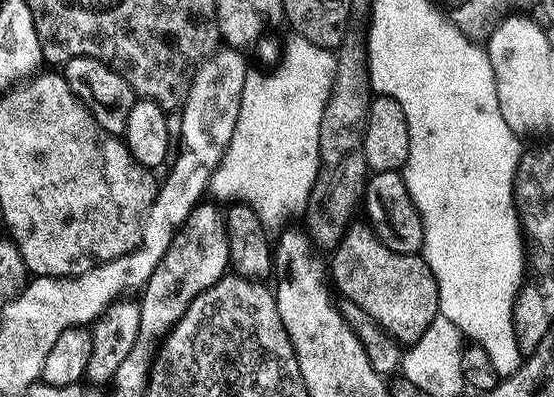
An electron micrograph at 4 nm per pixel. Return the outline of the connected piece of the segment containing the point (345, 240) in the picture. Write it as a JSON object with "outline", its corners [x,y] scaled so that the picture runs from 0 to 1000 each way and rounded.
{"outline":[[[641,557],[625,577],[625,589],[614,605],[614,615],[603,622],[599,647],[592,660],[592,700],[601,728],[608,733],[623,758],[643,766],[643,776],[657,776],[693,836],[700,836],[722,866],[745,866],[773,836],[773,821],[791,793],[791,728],[787,705],[773,675],[767,650],[755,640],[724,640],[708,635],[675,589],[675,577],[659,557]]]}

